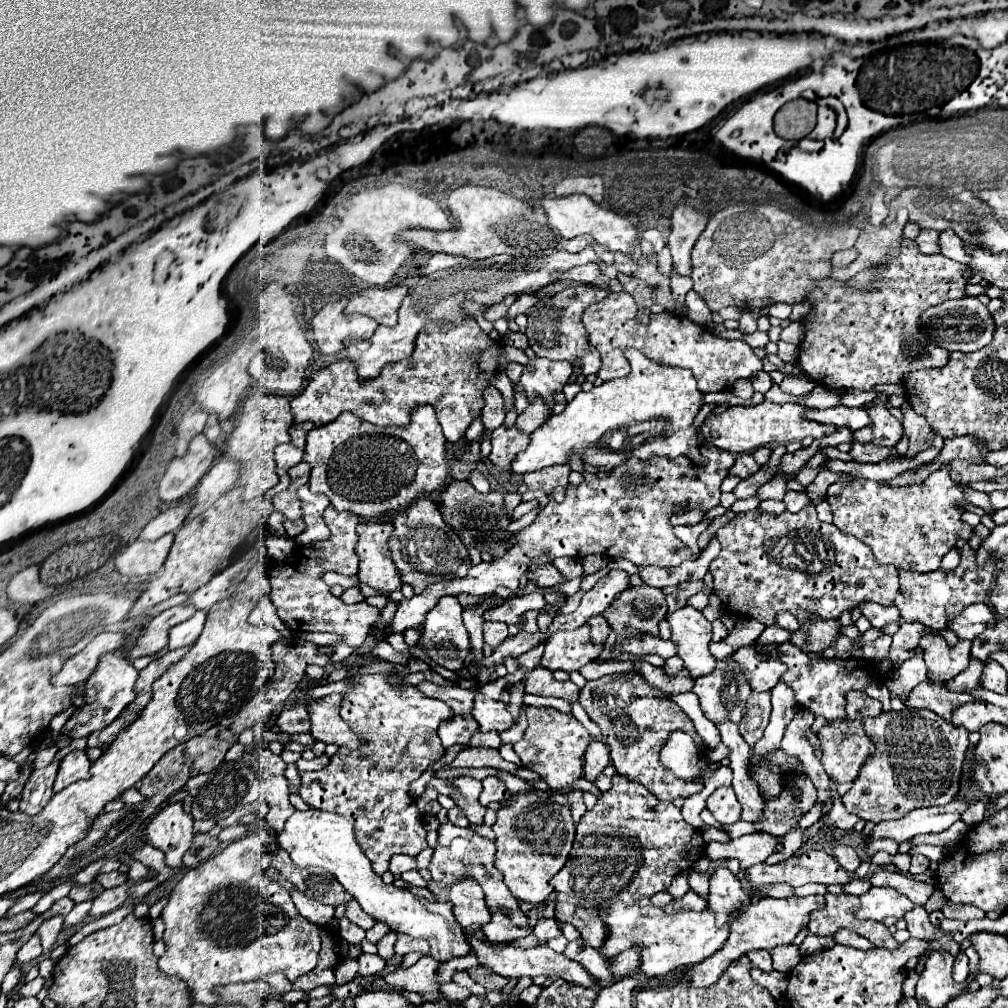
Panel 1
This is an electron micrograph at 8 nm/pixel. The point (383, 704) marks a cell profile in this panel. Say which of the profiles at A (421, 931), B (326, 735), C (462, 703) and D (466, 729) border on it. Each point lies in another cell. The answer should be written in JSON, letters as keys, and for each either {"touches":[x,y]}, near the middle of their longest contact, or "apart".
{"A":{"touches":[354,836]},"B":{"touches":[350,728]},"C":{"touches":[435,698]},"D":{"touches":[438,732]}}

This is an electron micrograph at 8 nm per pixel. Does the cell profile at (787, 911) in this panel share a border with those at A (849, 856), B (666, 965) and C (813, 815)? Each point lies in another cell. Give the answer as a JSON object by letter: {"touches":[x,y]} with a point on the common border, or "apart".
{"A":"apart","B":{"touches":[713,953]},"C":"apart"}

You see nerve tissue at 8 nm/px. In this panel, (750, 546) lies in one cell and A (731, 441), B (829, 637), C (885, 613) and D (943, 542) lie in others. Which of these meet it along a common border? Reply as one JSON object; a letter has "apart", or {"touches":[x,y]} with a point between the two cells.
{"A":"apart","B":{"touches":[819,618]},"C":{"touches":[876,603]},"D":{"touches":[865,544]}}

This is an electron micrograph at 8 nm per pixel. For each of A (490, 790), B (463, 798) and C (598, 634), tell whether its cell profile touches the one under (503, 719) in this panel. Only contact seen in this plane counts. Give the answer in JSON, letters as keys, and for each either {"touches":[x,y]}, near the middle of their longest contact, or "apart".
{"A":"apart","B":"apart","C":"apart"}

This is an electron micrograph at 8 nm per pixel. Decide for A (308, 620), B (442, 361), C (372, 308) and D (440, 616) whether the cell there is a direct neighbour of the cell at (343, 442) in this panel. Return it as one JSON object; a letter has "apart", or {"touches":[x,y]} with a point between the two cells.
{"A":{"touches":[346,510]},"B":{"touches":[391,426]},"C":"apart","D":"apart"}

